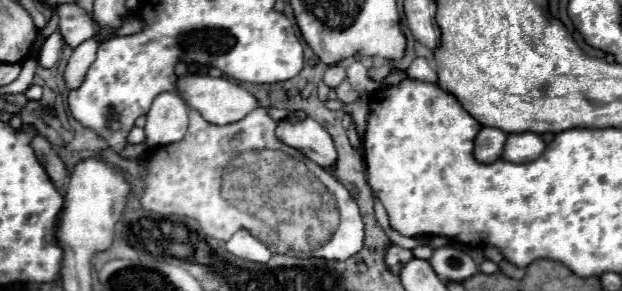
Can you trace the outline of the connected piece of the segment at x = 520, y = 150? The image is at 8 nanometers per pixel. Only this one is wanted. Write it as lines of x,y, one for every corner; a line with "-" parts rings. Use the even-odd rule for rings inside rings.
534,132
508,134
502,160
506,162
532,162
544,152
544,140

